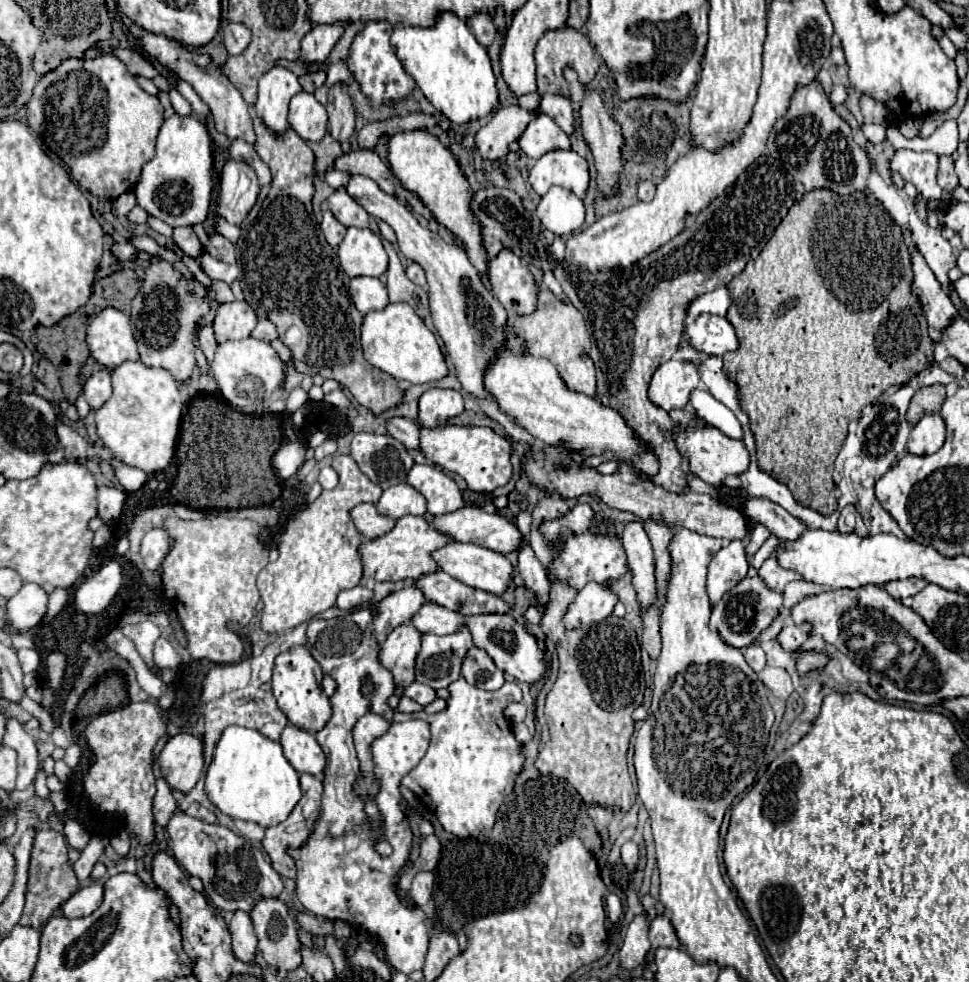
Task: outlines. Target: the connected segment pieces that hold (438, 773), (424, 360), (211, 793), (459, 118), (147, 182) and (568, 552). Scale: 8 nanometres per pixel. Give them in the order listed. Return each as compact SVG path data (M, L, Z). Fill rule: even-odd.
M463 676L449 686L451 698L447 700L447 708L437 714L425 714L425 712L415 712L415 714L403 714L395 712L395 722L405 722L405 720L425 720L431 726L431 742L427 754L421 758L417 768L413 768L405 778L403 786L413 790L415 794L421 796L423 804L427 804L431 810L435 810L439 822L443 824L445 832L467 838L467 836L481 836L487 830L493 828L497 810L503 804L505 796L513 792L515 780L521 772L523 766L523 756L521 756L521 744L515 740L511 732L511 724L503 716L503 710L507 704L521 700L521 690L513 682L505 682L503 688L495 692L481 690L473 684L469 684Z
M389 302L383 310L367 312L361 324L361 346L367 362L391 374L395 380L405 380L409 384L425 384L439 380L447 374L445 356L433 332L423 324L415 310L407 306L407 302Z
M229 726L223 732L209 764L205 794L223 814L269 828L291 814L293 806L301 798L301 788L299 774L283 756L279 742L269 740L259 730Z
M443 12L433 28L395 28L391 42L397 48L407 74L417 80L425 98L453 124L485 118L497 108L495 74L487 50L479 46L467 22L459 20L455 14Z
M169 116L157 136L157 152L141 168L135 184L137 204L173 228L203 224L211 200L211 164L211 138L205 124L195 116Z
M579 502L567 514L555 520L543 520L539 532L547 538L547 542L557 548L557 556L547 566L549 582L565 582L575 590L581 590L587 582L607 584L611 580L619 580L627 570L627 554L623 550L621 538L609 536L605 532L595 532L603 522L597 520L597 512L587 504Z

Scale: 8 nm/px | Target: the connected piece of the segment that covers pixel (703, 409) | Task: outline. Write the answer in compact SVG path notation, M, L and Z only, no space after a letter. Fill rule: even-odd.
M695 388L689 396L689 406L709 424L717 426L719 430L723 430L727 436L731 438L743 438L739 420L735 418L735 414L723 406L719 400L715 400L705 388Z

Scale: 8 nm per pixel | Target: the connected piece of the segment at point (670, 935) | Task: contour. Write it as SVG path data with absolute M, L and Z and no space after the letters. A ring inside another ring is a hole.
M659 914L651 920L649 942L653 948L661 948L661 946L677 948L679 946L679 938L677 938L677 934L675 934L675 930L673 930L673 926L665 914Z

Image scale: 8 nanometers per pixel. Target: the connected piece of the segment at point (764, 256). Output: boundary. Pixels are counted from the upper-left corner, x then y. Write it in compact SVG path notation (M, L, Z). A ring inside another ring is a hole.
M813 190L803 196L803 200L795 202L789 210L789 214L781 220L771 240L765 244L765 248L759 252L757 260L749 260L745 270L735 276L729 282L729 294L731 294L731 306L727 312L727 320L735 326L739 348L735 352L727 352L723 356L723 370L731 382L739 386L739 404L743 412L749 416L751 432L755 436L757 446L757 464L761 472L771 474L775 480L783 482L795 496L795 500L801 506L813 508L815 512L829 516L837 510L837 498L835 498L835 484L831 480L833 462L843 446L843 440L847 436L847 426L851 420L861 416L861 410L873 402L889 388L889 386L901 386L917 372L929 368L933 364L933 348L935 342L927 334L927 320L923 314L923 308L919 306L919 300L911 294L911 260L907 254L907 246L903 242L903 234L899 224L887 214L883 204L875 200L875 196L867 194L851 194L851 196L839 196L831 190Z

